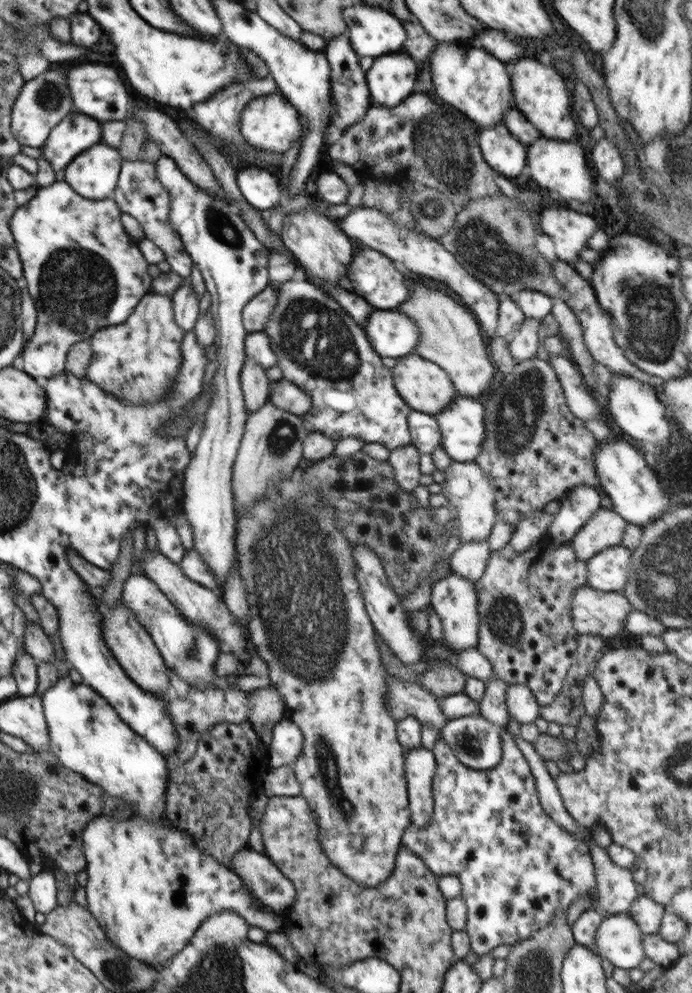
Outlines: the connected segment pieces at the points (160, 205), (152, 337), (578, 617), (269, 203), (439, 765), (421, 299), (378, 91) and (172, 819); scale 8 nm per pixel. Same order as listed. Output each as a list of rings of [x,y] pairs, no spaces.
[[[124,160],[112,198],[123,213],[133,216],[140,223],[144,229],[145,238],[164,252],[164,261],[171,266],[171,271],[184,279],[189,278],[193,261],[184,249],[181,238],[177,236],[170,224],[169,194],[158,180],[155,163],[145,160]]]
[[[153,292],[147,293],[123,324],[99,329],[92,335],[89,341],[93,353],[84,378],[100,386],[104,392],[112,394],[112,398],[118,398],[120,402],[128,402],[130,405],[158,404],[166,400],[176,386],[175,376],[182,364],[181,344],[184,336],[184,331],[174,321],[171,298]]]
[[[592,587],[577,588],[572,595],[571,617],[574,628],[582,634],[615,637],[623,629],[626,617],[634,610],[622,592],[602,592]]]
[[[260,165],[236,173],[236,180],[244,198],[255,208],[267,214],[282,203],[282,184],[278,173]]]
[[[439,738],[432,748],[433,756],[436,760],[436,774],[433,778],[434,788],[434,814],[432,818],[423,826],[416,826],[410,824],[407,826],[405,833],[402,837],[401,844],[404,844],[414,854],[426,864],[428,870],[432,871],[438,878],[445,875],[456,876],[461,882],[461,894],[460,897],[464,899],[467,904],[467,921],[466,930],[471,940],[471,950],[476,954],[476,958],[484,956],[486,953],[490,953],[496,946],[501,944],[510,944],[518,942],[520,939],[528,938],[531,934],[534,934],[538,929],[541,929],[550,919],[557,917],[560,913],[566,913],[569,906],[580,897],[591,896],[591,908],[596,909],[603,918],[608,916],[607,912],[601,912],[599,907],[599,898],[597,898],[597,878],[593,860],[591,858],[589,846],[586,842],[583,842],[581,838],[573,836],[567,830],[564,830],[559,824],[556,824],[550,816],[544,812],[544,809],[540,805],[538,800],[538,794],[536,790],[535,778],[532,775],[530,766],[526,762],[523,753],[518,749],[518,746],[512,742],[512,746],[504,752],[504,758],[494,768],[490,769],[472,769],[465,766],[458,761],[456,755],[452,753],[452,749],[448,743],[442,738]]]
[[[418,282],[412,288],[410,298],[398,305],[396,310],[410,317],[420,333],[415,352],[448,373],[458,396],[476,399],[484,392],[490,392],[498,379],[498,370],[489,357],[489,352],[486,352],[481,328],[474,315],[448,294],[431,287],[430,283]]]
[[[404,50],[373,57],[373,63],[370,69],[365,72],[372,103],[382,107],[399,105],[400,102],[412,94],[412,88],[416,84],[414,78],[418,74],[416,70],[419,70],[418,62]]]
[[[217,723],[206,734],[202,734],[196,753],[182,766],[170,773],[165,796],[165,818],[178,830],[185,830],[200,850],[226,868],[241,848],[248,844],[251,818],[248,812],[248,799],[254,790],[251,768],[255,753],[264,754],[264,746],[256,746],[259,738],[250,723]]]

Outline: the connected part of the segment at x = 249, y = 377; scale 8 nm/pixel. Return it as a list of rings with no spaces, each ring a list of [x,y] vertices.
[[[247,354],[245,360],[240,380],[243,400],[247,412],[256,412],[268,400],[271,381],[266,375],[268,369],[260,366]]]

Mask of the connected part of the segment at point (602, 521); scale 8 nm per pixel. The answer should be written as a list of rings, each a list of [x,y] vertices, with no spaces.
[[[602,504],[569,543],[580,560],[587,561],[605,548],[622,544],[628,522],[606,504]]]

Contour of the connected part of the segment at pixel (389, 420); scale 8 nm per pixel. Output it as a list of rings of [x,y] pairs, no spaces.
[[[296,278],[275,284],[278,298],[274,312],[270,314],[263,332],[269,338],[276,354],[282,379],[300,387],[312,401],[310,410],[302,415],[304,428],[309,432],[321,432],[337,443],[343,438],[355,436],[365,443],[380,442],[392,451],[411,444],[407,418],[411,408],[404,403],[394,387],[391,369],[382,363],[381,356],[370,344],[366,332],[322,289],[316,288],[305,278]]]

